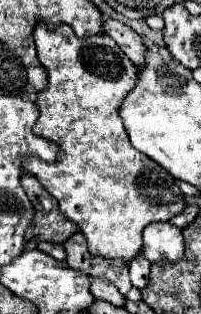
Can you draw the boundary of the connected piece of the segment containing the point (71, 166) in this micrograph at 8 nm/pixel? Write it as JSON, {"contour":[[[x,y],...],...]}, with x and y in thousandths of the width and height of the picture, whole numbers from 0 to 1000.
{"contour":[[[194,70],[164,96],[164,115],[194,197],[234,223],[234,280],[184,293],[204,369],[164,401],[164,420],[174,433],[284,452],[294,497],[274,516],[214,516],[184,497],[134,497],[114,503],[104,529],[164,554],[294,643],[303,682],[393,720],[463,815],[602,822],[642,834],[701,796],[701,739],[731,713],[791,701],[821,707],[920,662],[910,618],[891,592],[871,592],[861,561],[841,561],[841,548],[821,548],[781,516],[672,478],[602,395],[592,338],[682,261],[682,210],[522,108],[383,121],[343,76],[303,76],[254,102],[234,96],[224,70]]]}

